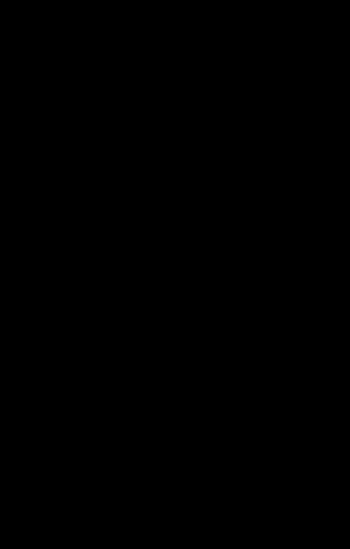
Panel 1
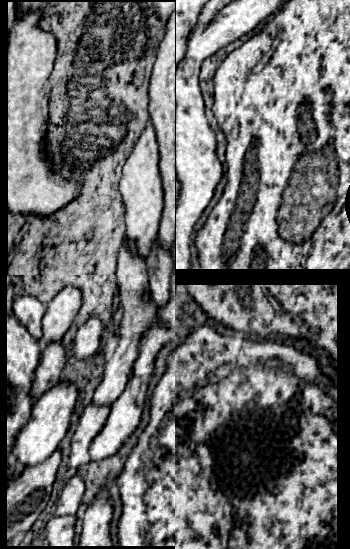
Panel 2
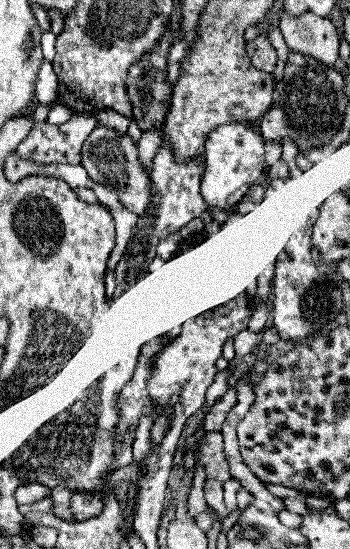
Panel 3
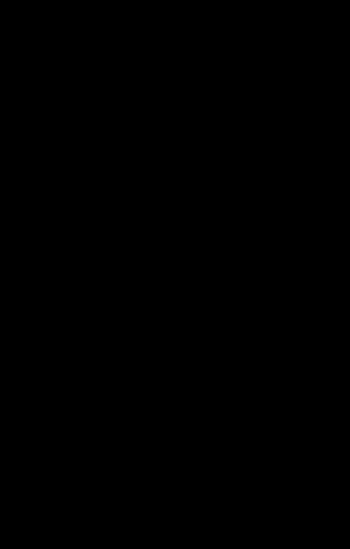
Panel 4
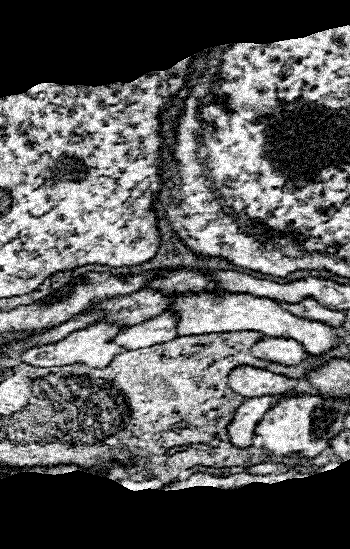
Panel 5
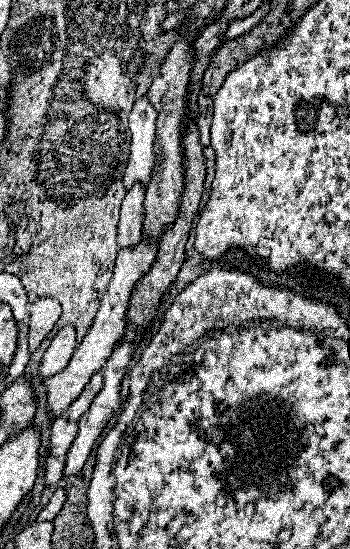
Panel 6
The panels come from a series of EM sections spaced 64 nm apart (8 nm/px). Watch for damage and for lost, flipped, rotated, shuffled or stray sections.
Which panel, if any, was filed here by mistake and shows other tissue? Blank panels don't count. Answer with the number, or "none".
3

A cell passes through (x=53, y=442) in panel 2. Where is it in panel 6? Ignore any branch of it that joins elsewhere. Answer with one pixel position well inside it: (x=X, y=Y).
(x=13, y=472)

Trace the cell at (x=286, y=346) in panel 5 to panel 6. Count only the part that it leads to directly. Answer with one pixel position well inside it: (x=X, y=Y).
(x=59, y=354)

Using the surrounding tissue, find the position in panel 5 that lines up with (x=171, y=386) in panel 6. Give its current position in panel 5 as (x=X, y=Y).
(x=280, y=240)

